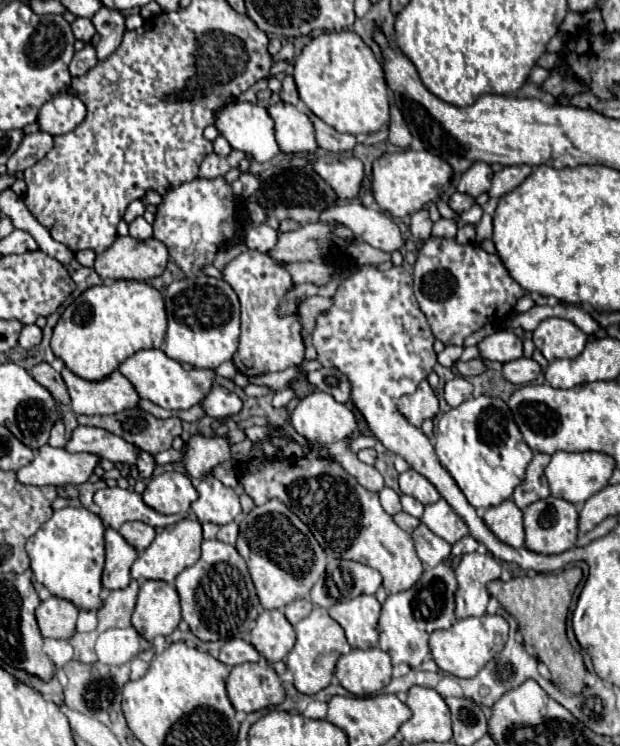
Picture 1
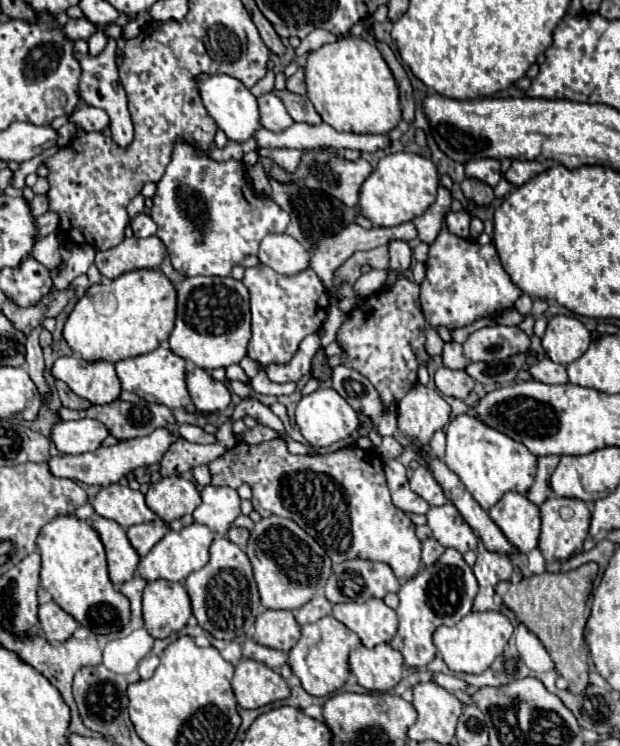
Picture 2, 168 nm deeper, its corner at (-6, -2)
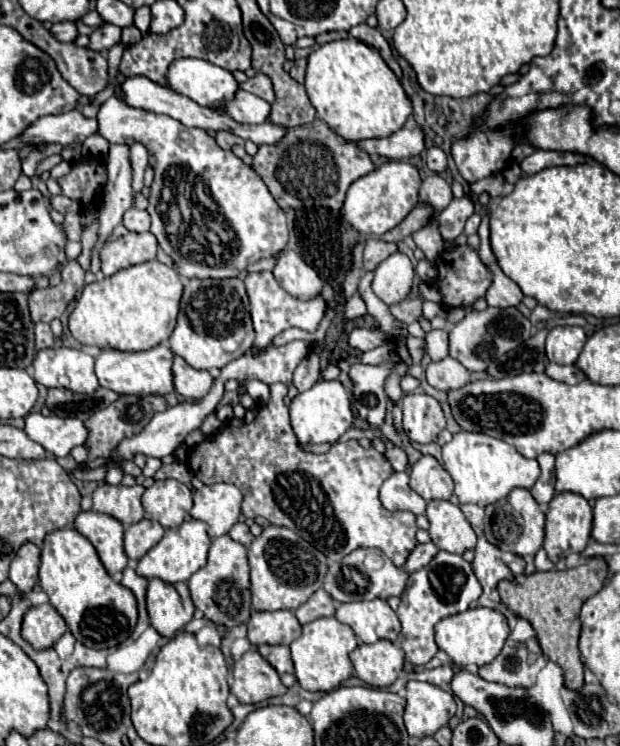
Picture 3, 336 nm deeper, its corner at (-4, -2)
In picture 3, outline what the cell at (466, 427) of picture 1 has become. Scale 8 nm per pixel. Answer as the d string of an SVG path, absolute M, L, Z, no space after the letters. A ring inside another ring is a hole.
M456 433L454 439L442 447L442 459L444 469L454 481L454 495L458 497L458 501L474 503L480 507L496 503L516 487L530 489L540 477L540 467L536 459L526 459L512 445L484 433Z

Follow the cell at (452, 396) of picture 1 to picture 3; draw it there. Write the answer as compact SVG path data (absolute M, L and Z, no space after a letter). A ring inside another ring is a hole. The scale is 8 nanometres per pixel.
M446 357L442 361L432 361L426 367L426 381L440 391L458 389L470 381L470 371L464 371L456 359Z

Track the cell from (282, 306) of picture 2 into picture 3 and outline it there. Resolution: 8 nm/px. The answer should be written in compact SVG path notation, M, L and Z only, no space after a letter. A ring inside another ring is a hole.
M262 271L262 273L248 273L248 277L244 279L246 283L246 291L250 297L250 315L254 321L254 331L256 331L256 341L254 347L264 349L266 345L272 343L272 339L276 335L280 335L282 331L290 329L290 327L300 327L308 333L314 333L324 317L326 311L326 303L324 299L318 295L312 301L300 301L292 295L288 295L274 279L272 271Z

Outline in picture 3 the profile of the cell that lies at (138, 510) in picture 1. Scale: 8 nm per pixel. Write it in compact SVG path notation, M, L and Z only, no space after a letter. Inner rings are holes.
M102 483L92 493L94 501L92 509L118 519L124 527L130 527L132 523L138 523L144 517L144 509L140 505L140 497L144 491L142 485L124 487L124 485Z

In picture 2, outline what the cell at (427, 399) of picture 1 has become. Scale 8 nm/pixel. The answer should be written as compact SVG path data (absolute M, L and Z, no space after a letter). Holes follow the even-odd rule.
M414 385L400 401L398 429L412 441L428 445L430 437L450 421L450 405L436 389Z

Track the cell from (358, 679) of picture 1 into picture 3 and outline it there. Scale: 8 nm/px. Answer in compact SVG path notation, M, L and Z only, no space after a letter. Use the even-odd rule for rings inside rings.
M380 639L372 645L360 643L350 653L350 659L356 675L364 683L380 689L390 687L404 667L404 651L386 639Z

